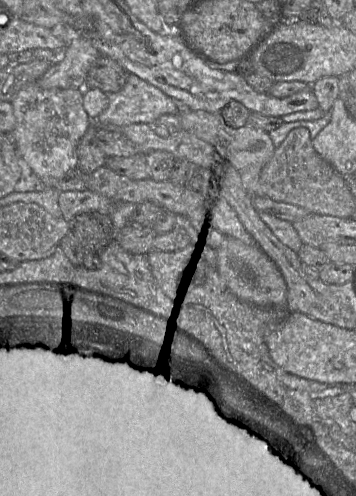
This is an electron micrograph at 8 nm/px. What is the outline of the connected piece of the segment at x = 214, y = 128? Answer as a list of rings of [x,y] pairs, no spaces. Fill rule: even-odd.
[[[181,107],[178,117],[181,129],[211,144],[216,152],[238,171],[242,171],[250,165],[264,166],[275,152],[276,148],[267,132],[248,124],[240,128],[232,128],[225,123],[219,112],[195,111]]]

